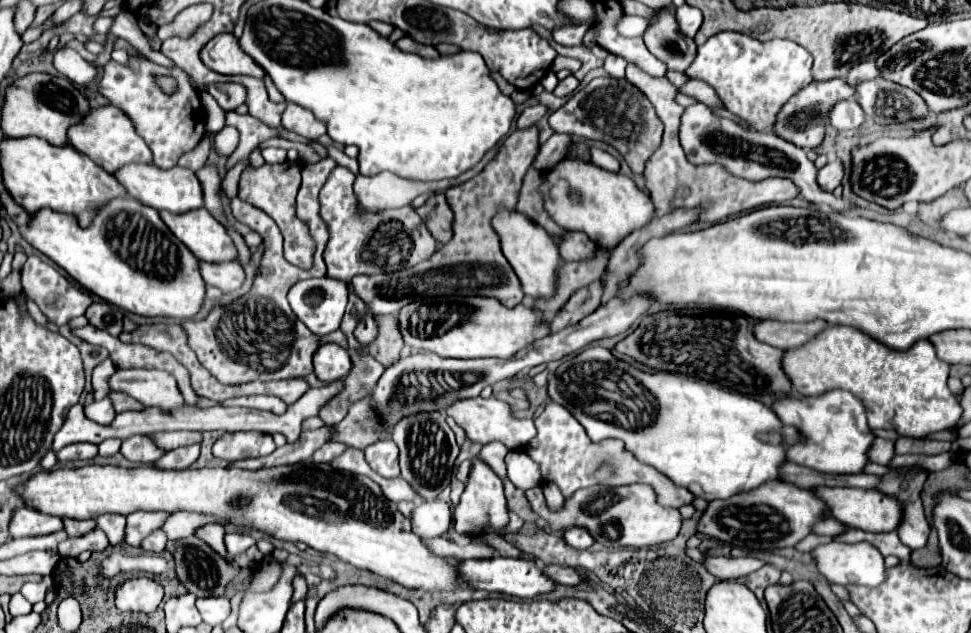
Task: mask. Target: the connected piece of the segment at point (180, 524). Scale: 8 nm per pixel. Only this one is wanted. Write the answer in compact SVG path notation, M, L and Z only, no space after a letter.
M174 512L174 514L170 514L170 518L166 518L166 524L162 524L162 530L166 532L168 540L180 540L180 538L192 536L196 528L200 528L208 522L226 524L226 520L216 520L212 516L204 516L204 514L196 514L196 512Z

